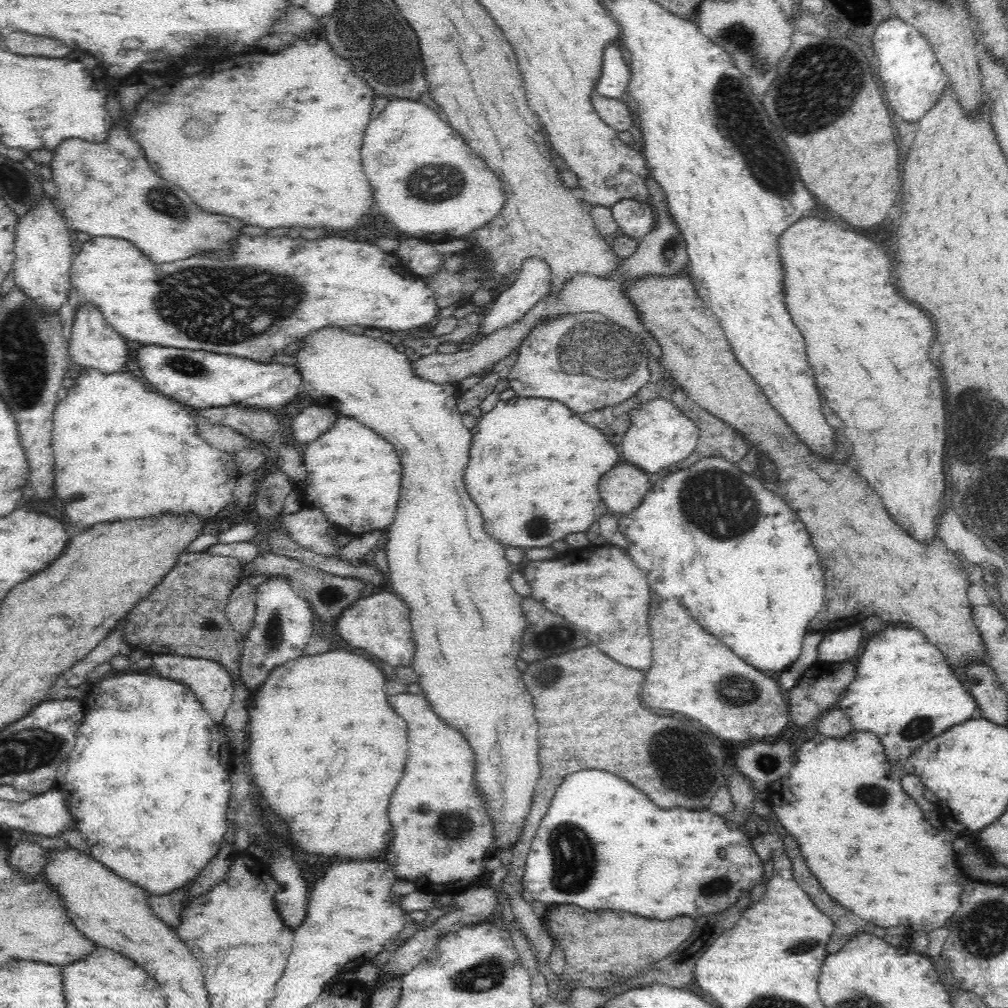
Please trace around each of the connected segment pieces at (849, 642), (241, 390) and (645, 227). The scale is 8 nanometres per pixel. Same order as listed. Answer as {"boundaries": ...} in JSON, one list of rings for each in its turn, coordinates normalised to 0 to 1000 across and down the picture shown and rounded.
{"boundaries":[[[[853,623],[833,624],[817,628],[812,640],[813,656],[818,658],[841,657],[853,647],[855,625]]],[[[156,341],[131,342],[130,357],[135,357],[143,377],[150,386],[188,405],[216,405],[235,401],[242,405],[261,405],[274,407],[288,401],[295,393],[299,371],[295,363],[281,360],[260,361],[256,358],[218,353],[210,349],[179,347]]],[[[618,196],[606,205],[607,212],[616,232],[635,238],[649,225],[651,214],[644,198],[634,200]]]]}

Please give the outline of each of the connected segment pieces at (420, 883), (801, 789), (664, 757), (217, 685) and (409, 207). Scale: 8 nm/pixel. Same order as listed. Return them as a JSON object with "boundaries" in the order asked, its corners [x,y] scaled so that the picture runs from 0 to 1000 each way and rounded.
{"boundaries":[[[[409,688],[387,690],[387,700],[403,714],[405,721],[405,754],[401,768],[387,790],[385,812],[389,815],[389,829],[381,853],[396,872],[409,874],[419,886],[453,887],[472,876],[482,867],[482,854],[495,848],[491,837],[491,813],[480,804],[480,792],[474,790],[470,776],[470,746],[460,730],[431,708],[423,690]]],[[[844,724],[840,730],[821,732],[815,728],[811,728],[806,734],[799,736],[794,740],[794,744],[788,750],[788,758],[782,764],[782,770],[774,774],[774,778],[765,779],[759,785],[759,791],[764,799],[765,805],[770,808],[772,815],[792,833],[794,843],[802,855],[802,861],[806,863],[806,867],[813,873],[815,881],[837,901],[845,903],[849,909],[853,909],[859,915],[867,915],[873,921],[885,921],[885,919],[909,919],[909,921],[917,921],[917,925],[923,925],[927,921],[935,921],[938,919],[938,915],[942,913],[942,909],[952,901],[952,887],[956,883],[956,877],[960,875],[960,869],[952,865],[950,857],[948,857],[948,845],[944,841],[944,831],[942,827],[931,825],[929,821],[925,821],[917,810],[915,804],[911,802],[911,798],[897,788],[895,780],[893,780],[893,772],[885,769],[885,760],[881,756],[877,739],[867,726],[860,724]]],[[[591,641],[526,659],[520,667],[520,679],[530,692],[538,764],[528,786],[518,825],[509,839],[498,881],[506,890],[510,912],[516,915],[518,926],[528,937],[534,964],[540,967],[544,982],[551,985],[557,982],[558,973],[544,957],[549,933],[526,896],[516,888],[516,877],[528,832],[558,774],[573,764],[601,764],[625,774],[625,778],[641,786],[655,802],[677,800],[683,804],[696,804],[704,800],[706,790],[716,780],[718,748],[708,740],[708,730],[700,722],[685,714],[651,710],[641,704],[635,694],[639,669],[605,655]]],[[[159,649],[151,651],[149,665],[153,669],[167,672],[170,675],[177,676],[177,678],[185,679],[185,682],[188,682],[201,703],[212,716],[220,717],[224,710],[224,704],[231,698],[229,669],[224,666],[219,658],[206,654],[197,654],[196,652]]],[[[389,99],[383,109],[365,123],[359,143],[359,163],[367,185],[371,187],[371,198],[377,210],[387,216],[386,219],[395,228],[425,240],[438,240],[442,236],[427,234],[429,230],[444,230],[444,238],[462,234],[464,230],[486,222],[502,202],[494,175],[490,175],[490,171],[486,171],[484,165],[462,145],[458,135],[454,135],[429,107],[419,101]]]]}

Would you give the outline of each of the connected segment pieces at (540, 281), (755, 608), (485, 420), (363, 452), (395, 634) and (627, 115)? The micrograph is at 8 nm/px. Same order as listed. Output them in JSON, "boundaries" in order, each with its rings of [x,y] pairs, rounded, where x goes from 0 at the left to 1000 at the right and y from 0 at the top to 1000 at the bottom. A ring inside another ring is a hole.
{"boundaries":[[[[526,256],[518,261],[512,279],[491,298],[480,314],[476,329],[482,334],[496,325],[506,325],[514,319],[531,302],[544,293],[546,267],[534,256]]],[[[700,453],[688,463],[658,469],[633,504],[612,517],[615,528],[625,536],[623,550],[641,567],[651,589],[659,595],[677,593],[685,611],[726,643],[732,653],[756,667],[768,668],[780,667],[792,655],[802,619],[815,605],[817,571],[800,524],[776,494],[736,470],[722,454]]],[[[510,393],[510,397],[496,396],[492,403],[481,410],[476,417],[473,418],[468,426],[468,440],[466,446],[466,460],[462,464],[462,472],[460,472],[461,483],[468,492],[468,496],[474,500],[478,512],[480,512],[480,524],[484,530],[488,530],[494,538],[500,543],[514,542],[514,544],[536,544],[536,542],[544,542],[546,538],[558,536],[562,530],[567,528],[579,528],[585,524],[585,520],[589,518],[589,504],[595,500],[593,494],[593,474],[597,474],[597,470],[601,470],[605,464],[609,464],[616,459],[615,452],[611,448],[611,444],[603,438],[603,435],[592,425],[583,425],[583,420],[579,421],[575,414],[567,413],[570,409],[565,409],[561,401],[557,399],[538,396],[538,395],[522,395],[520,393]]],[[[335,411],[326,427],[299,446],[306,468],[301,494],[350,532],[383,525],[394,508],[399,474],[399,462],[391,443],[348,413]]],[[[389,586],[369,588],[349,597],[333,611],[329,627],[331,631],[335,629],[341,633],[347,641],[359,643],[387,661],[406,661],[410,657],[412,637],[407,606],[405,600]]],[[[589,89],[585,91],[585,102],[595,117],[612,131],[623,129],[631,121],[618,98],[604,98]]]]}

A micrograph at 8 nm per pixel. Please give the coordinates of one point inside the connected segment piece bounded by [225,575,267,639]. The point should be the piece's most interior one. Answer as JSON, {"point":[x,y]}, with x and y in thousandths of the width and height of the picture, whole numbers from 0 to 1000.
{"point":[238,604]}

